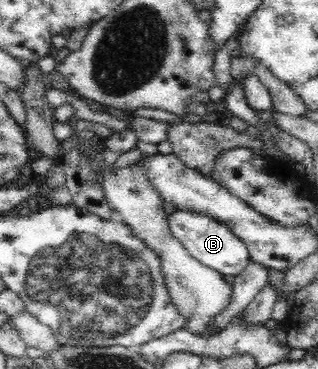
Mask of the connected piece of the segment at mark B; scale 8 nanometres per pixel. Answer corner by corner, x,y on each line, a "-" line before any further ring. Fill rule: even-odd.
175,210
169,216
167,223
172,237
179,241
179,244
189,253
189,256
222,275
237,276
251,262
244,242
239,240
227,226
216,220

